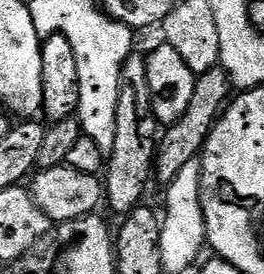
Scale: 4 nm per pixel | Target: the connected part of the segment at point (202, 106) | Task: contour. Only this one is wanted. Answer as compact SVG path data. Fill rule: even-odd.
M215 68L195 77L195 88L187 112L181 116L178 123L165 127L158 143L158 153L154 159L154 173L157 181L169 184L176 180L176 176L180 176L180 172L183 171L184 164L201 155L206 148L206 141L210 139L210 133L214 131L215 122L218 121L231 98L232 87L225 70Z

